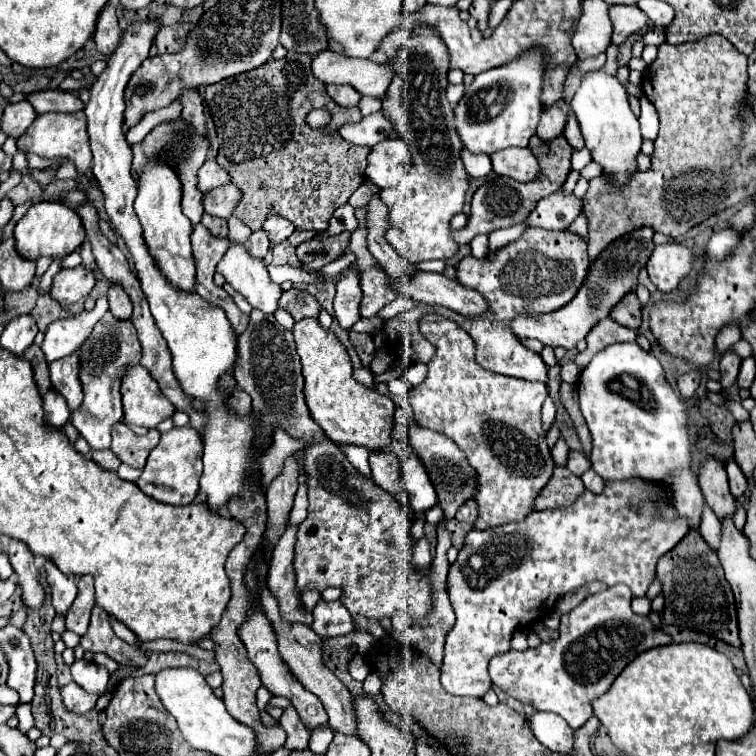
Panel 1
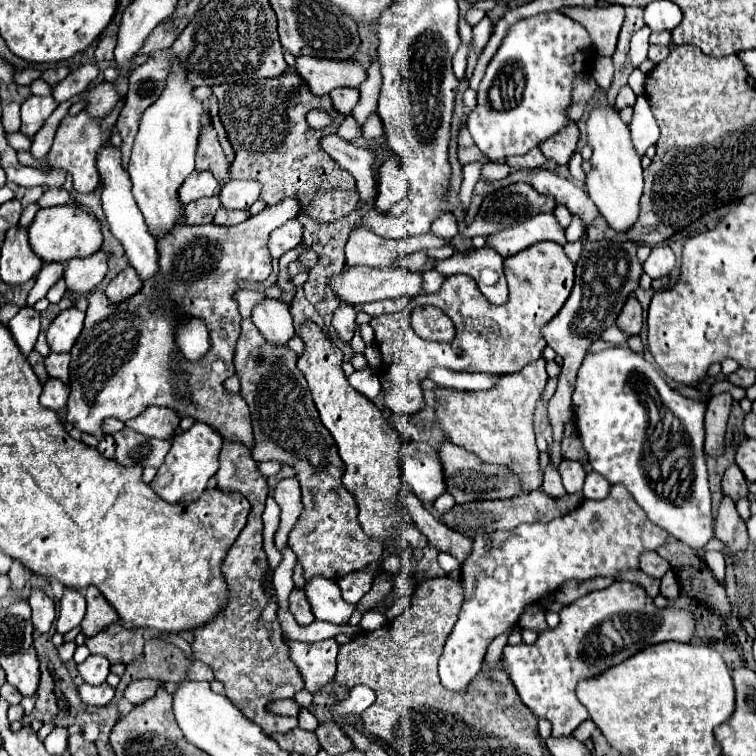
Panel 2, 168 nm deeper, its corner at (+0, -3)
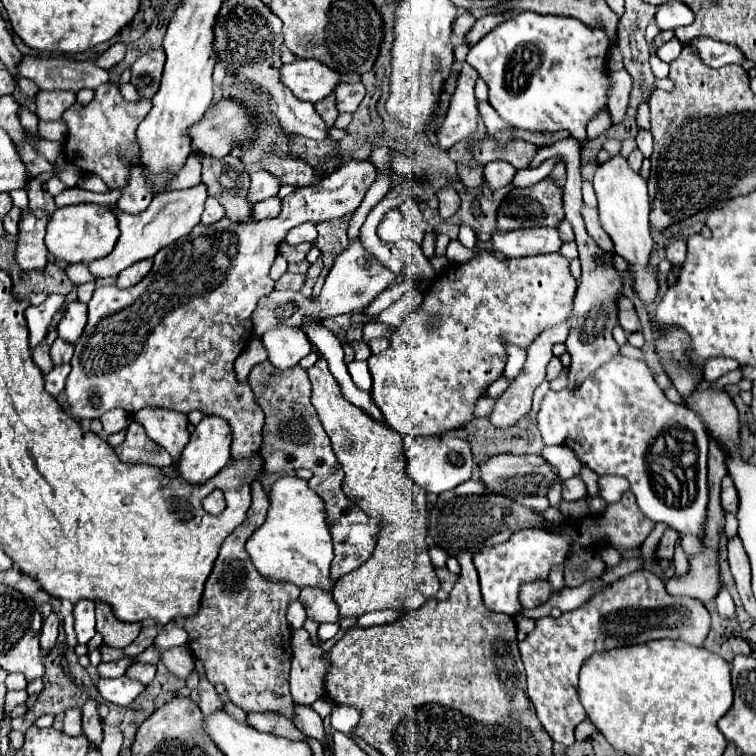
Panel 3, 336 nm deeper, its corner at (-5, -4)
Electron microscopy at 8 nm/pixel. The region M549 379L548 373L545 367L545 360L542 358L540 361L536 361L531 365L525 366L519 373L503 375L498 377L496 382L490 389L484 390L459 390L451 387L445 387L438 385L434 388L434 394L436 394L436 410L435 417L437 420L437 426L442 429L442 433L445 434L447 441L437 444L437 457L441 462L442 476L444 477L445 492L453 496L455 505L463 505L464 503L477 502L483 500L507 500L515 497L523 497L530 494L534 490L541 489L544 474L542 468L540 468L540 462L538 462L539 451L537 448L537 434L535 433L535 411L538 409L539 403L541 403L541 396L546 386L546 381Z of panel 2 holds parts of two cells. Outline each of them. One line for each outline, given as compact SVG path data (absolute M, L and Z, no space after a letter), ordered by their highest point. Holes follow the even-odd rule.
M542 358L531 365L525 366L519 373L503 375L498 377L490 389L484 390L459 390L451 387L438 385L434 388L436 394L435 417L437 426L442 429L447 441L460 449L474 453L480 461L488 465L503 466L509 473L513 474L518 481L518 491L515 497L523 497L534 490L541 489L544 474L538 462L539 451L537 448L537 434L535 433L535 411L541 403L541 396L549 379Z
M445 441L437 444L437 457L441 462L442 476L444 477L445 492L453 496L455 505L483 500L507 500L515 496L518 491L518 481L513 474L503 466L488 465L475 457L474 453L460 449Z

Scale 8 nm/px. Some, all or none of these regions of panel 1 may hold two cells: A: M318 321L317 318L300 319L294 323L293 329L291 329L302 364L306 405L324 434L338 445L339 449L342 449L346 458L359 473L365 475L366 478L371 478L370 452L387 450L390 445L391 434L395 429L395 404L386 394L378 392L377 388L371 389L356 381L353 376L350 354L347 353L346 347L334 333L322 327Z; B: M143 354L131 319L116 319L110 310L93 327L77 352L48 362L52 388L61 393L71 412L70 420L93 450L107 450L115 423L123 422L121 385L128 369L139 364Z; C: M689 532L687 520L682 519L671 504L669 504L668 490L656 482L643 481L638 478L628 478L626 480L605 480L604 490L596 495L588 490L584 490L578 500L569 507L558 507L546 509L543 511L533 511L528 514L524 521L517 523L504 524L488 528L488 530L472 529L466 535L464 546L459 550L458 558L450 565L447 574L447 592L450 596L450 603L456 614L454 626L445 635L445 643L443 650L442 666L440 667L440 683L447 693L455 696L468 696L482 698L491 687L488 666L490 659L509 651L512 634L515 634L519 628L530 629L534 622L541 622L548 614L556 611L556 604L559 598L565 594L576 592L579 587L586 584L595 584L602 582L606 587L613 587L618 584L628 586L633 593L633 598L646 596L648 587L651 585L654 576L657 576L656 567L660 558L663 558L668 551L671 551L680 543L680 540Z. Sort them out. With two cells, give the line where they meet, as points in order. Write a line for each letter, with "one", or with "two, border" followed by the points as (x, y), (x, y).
A: two, border (336, 444), (338, 442), (355, 444), (364, 446), (370, 451)
B: two, border (77, 352), (79, 358), (78, 377), (81, 384), (82, 400), (75, 409), (70, 411)
C: one

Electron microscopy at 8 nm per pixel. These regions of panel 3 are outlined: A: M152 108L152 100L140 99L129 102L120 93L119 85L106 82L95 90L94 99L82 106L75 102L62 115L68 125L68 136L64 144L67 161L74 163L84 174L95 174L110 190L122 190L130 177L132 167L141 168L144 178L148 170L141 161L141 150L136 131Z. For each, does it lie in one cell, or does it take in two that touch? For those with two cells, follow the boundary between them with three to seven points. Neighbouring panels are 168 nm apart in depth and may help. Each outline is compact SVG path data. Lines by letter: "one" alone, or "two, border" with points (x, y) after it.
A: one

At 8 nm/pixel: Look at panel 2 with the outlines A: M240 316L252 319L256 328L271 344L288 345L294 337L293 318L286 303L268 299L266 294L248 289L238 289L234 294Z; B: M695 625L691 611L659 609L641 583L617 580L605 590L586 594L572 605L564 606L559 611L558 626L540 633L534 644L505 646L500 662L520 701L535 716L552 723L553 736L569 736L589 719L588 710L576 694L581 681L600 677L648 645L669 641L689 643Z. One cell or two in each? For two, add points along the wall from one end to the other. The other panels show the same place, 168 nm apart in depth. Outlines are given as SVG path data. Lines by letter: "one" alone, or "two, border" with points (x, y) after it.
A: two, border (267, 298), (260, 299), (252, 307), (250, 312), (251, 318)
B: one

